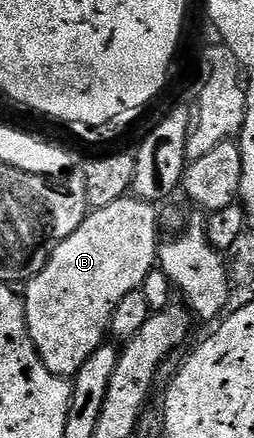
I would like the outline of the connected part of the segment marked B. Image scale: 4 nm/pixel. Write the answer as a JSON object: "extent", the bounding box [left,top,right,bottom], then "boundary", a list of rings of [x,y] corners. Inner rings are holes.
{"extent":[23,195,158,378],"boundary":[[[135,195],[118,199],[110,207],[92,209],[84,222],[58,247],[54,247],[52,258],[38,271],[38,275],[27,282],[23,290],[24,310],[28,334],[46,367],[59,377],[75,378],[76,372],[94,355],[94,351],[105,344],[110,333],[114,307],[130,295],[130,291],[141,288],[147,275],[158,261],[158,209],[151,201],[142,201]]]}

